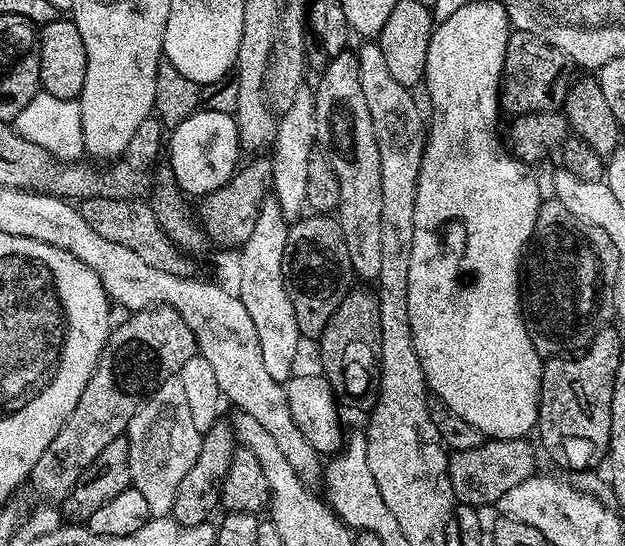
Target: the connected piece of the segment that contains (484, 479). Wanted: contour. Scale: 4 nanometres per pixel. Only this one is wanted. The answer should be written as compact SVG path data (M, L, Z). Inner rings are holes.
M530 438L487 439L477 449L450 452L447 472L451 475L451 493L456 504L476 509L490 508L509 489L521 485L536 474L535 447Z

